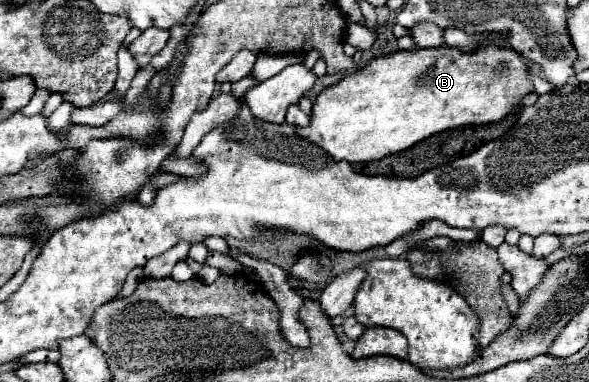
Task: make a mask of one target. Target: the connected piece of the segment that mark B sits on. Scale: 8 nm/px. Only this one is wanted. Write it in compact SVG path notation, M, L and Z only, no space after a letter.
M488 44L488 46L478 46L472 54L464 54L460 52L458 48L448 48L448 46L442 46L442 48L416 48L416 50L398 50L398 52L392 52L392 54L386 54L386 56L376 56L372 60L366 62L364 68L352 72L352 74L346 74L340 82L324 88L316 100L314 100L314 106L312 106L312 114L310 114L310 124L308 126L298 126L296 132L302 134L302 138L318 144L320 148L324 148L334 160L346 160L346 162L370 162L370 160L380 160L388 154L396 154L396 152L402 152L410 146L414 146L416 142L432 136L432 134L438 134L438 132L444 132L444 130L452 130L452 128L458 128L458 126L468 126L468 124L490 124L490 122L498 122L500 118L504 118L514 106L518 106L522 102L522 98L534 90L532 82L526 78L526 64L524 64L524 58L520 58L510 46L494 46L494 44Z

